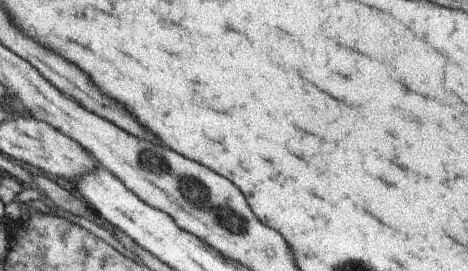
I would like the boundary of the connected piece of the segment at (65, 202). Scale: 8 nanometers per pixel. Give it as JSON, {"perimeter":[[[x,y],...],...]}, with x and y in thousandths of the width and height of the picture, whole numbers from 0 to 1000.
{"perimeter":[[[64,638],[64,646],[81,694],[85,694],[126,768],[147,779],[147,786],[156,786],[156,793],[169,793],[169,801],[177,801],[177,808],[186,808],[186,815],[194,815],[194,823],[203,823],[203,830],[212,838],[229,838],[237,849],[248,845],[248,838],[229,812],[222,812],[214,797],[209,804],[201,782],[192,782],[184,768],[186,749],[179,749],[169,723],[128,694],[105,661],[71,646],[68,638]]]}

